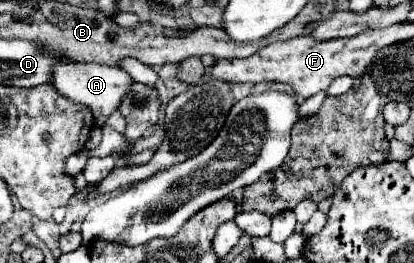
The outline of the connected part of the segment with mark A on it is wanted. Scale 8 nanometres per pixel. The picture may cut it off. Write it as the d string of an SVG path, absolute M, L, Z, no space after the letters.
M94 63L56 65L54 79L52 79L52 87L58 89L58 93L62 93L64 97L68 97L76 103L84 103L86 107L92 109L92 113L96 115L98 127L102 127L106 123L106 119L120 107L120 101L124 101L124 97L130 93L132 83L134 83L134 79L126 71L122 71L120 67L94 65Z

